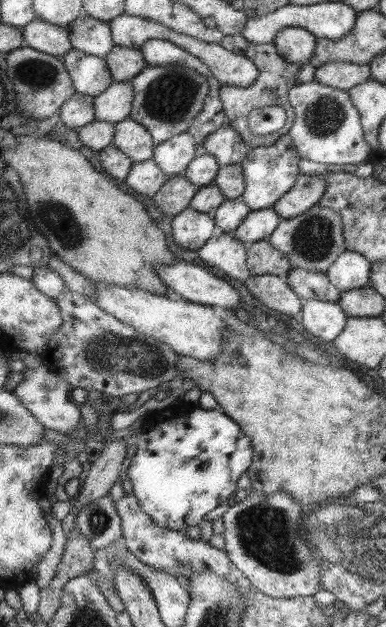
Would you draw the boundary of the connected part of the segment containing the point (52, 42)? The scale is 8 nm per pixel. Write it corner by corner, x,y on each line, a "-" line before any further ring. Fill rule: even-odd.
36,18
21,28
23,44
42,54
60,57
71,49
65,27
54,26

